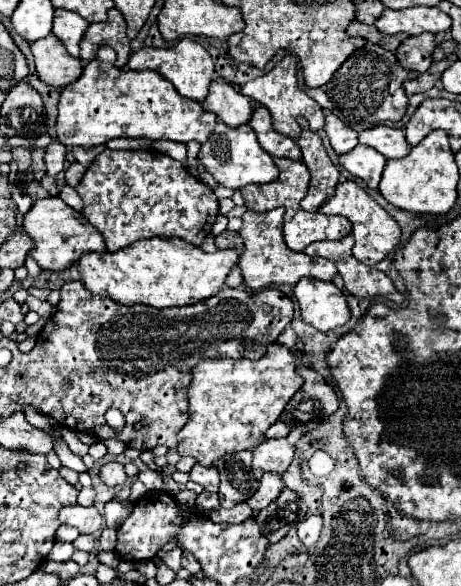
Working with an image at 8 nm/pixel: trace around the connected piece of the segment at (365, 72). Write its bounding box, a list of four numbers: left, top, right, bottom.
[324,43,418,131]

